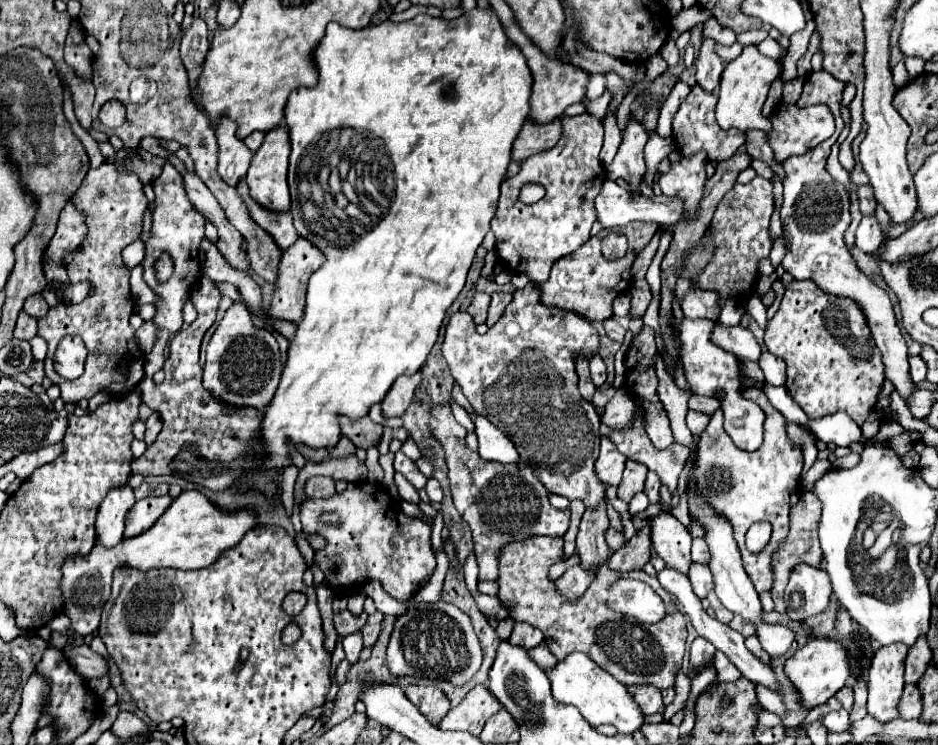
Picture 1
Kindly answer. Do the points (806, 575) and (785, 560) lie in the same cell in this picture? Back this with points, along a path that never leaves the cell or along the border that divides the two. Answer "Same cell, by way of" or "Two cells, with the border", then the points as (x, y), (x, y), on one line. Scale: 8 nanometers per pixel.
Two cells, with the border (786, 613), (784, 592), (791, 573), (796, 569), (796, 566), (807, 564), (816, 568), (823, 567)

